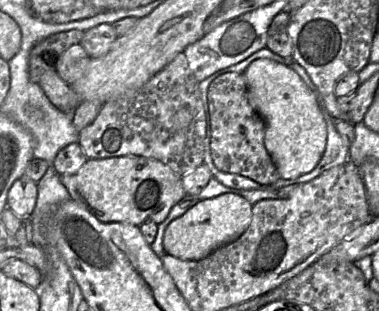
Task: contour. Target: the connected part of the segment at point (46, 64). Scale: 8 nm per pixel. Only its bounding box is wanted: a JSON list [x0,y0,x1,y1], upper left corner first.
[29,30,83,83]

